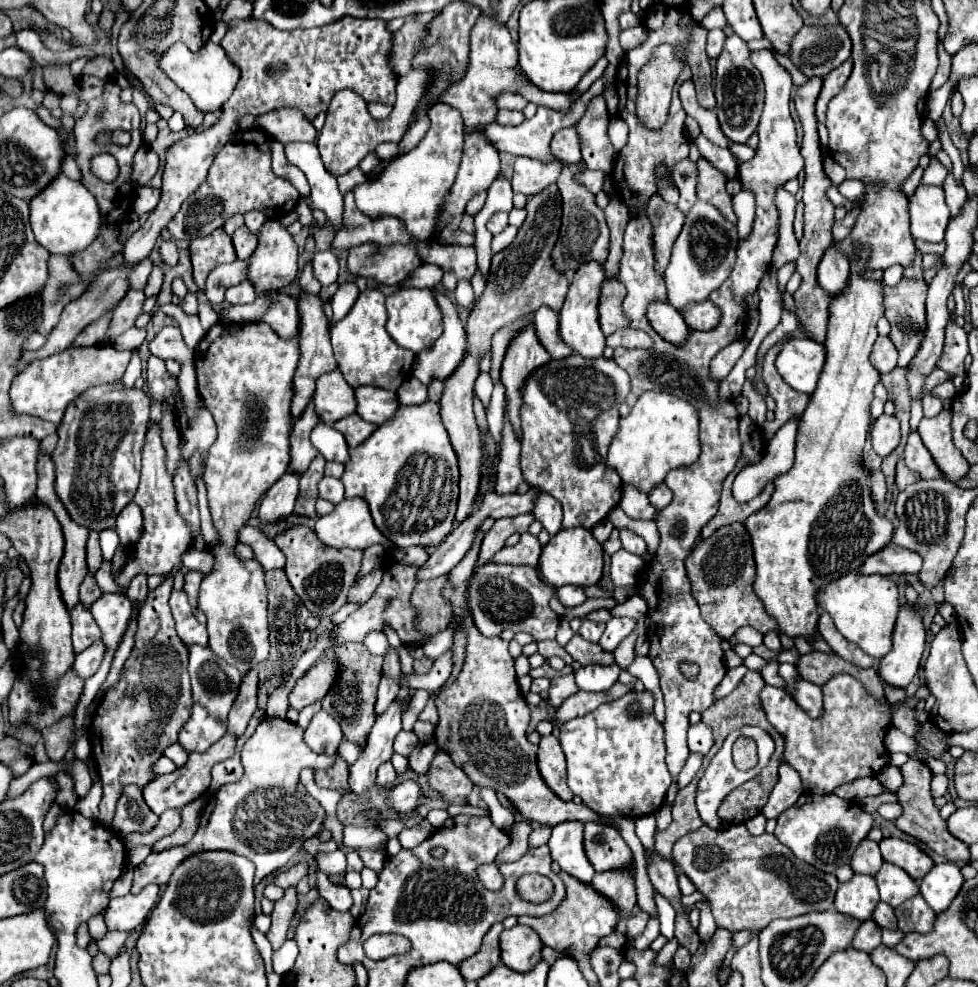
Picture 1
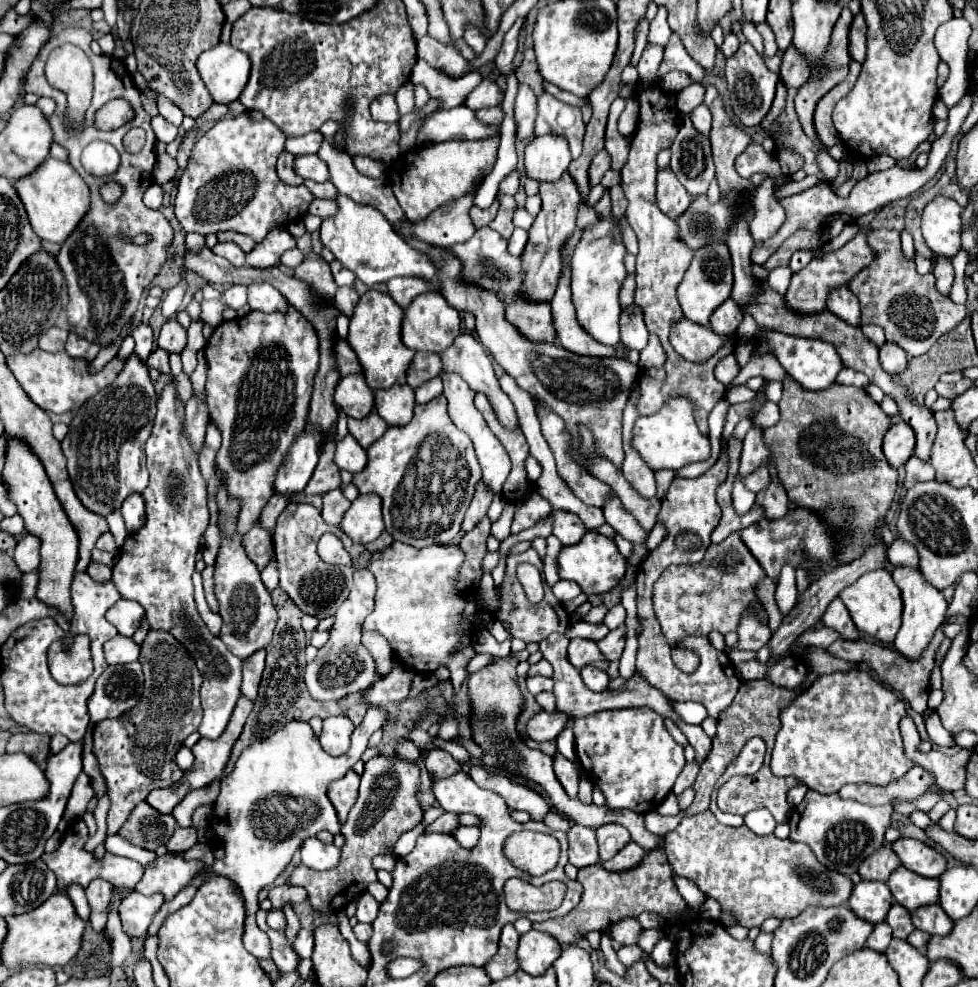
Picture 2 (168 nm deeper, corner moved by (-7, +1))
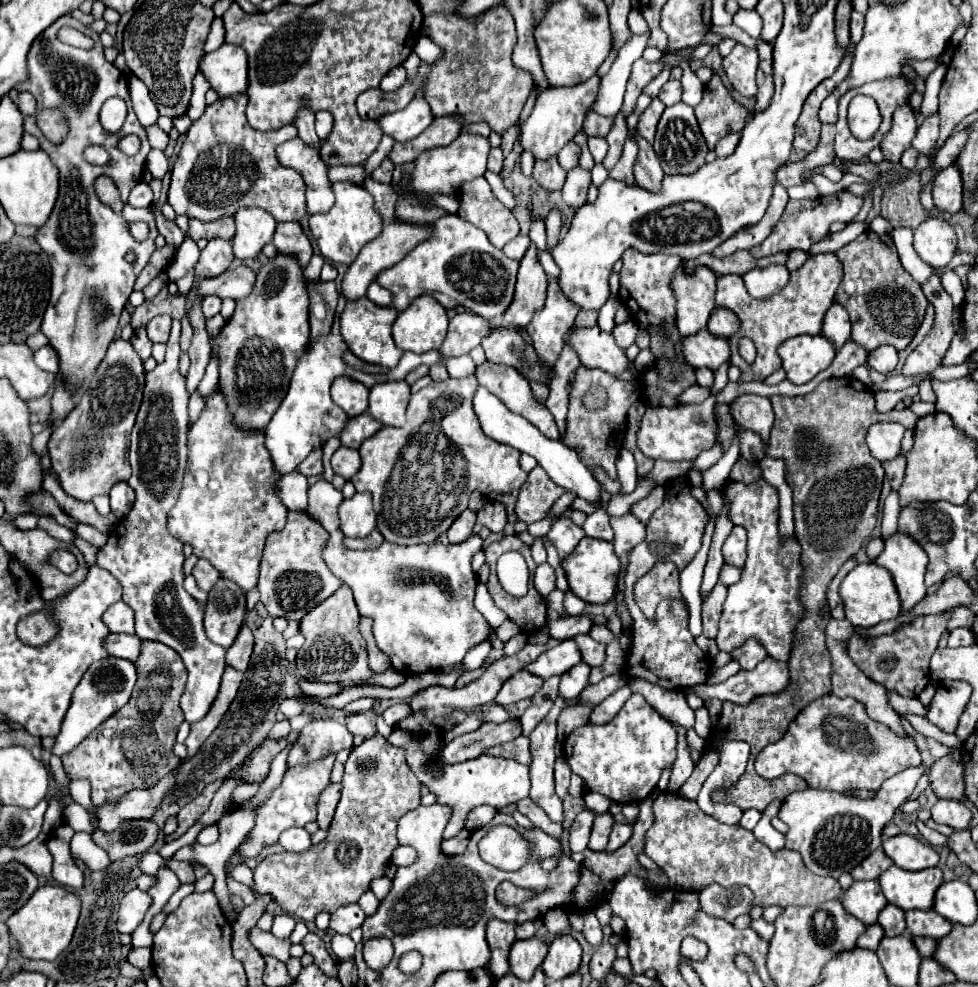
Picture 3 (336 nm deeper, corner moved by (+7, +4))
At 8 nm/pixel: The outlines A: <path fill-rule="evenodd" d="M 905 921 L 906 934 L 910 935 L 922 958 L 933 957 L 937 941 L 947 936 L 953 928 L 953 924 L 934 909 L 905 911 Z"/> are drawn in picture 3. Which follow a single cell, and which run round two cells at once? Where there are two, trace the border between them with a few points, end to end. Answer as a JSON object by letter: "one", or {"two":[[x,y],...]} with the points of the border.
{"A":{"two":[[910,935],[929,936],[937,940]]}}

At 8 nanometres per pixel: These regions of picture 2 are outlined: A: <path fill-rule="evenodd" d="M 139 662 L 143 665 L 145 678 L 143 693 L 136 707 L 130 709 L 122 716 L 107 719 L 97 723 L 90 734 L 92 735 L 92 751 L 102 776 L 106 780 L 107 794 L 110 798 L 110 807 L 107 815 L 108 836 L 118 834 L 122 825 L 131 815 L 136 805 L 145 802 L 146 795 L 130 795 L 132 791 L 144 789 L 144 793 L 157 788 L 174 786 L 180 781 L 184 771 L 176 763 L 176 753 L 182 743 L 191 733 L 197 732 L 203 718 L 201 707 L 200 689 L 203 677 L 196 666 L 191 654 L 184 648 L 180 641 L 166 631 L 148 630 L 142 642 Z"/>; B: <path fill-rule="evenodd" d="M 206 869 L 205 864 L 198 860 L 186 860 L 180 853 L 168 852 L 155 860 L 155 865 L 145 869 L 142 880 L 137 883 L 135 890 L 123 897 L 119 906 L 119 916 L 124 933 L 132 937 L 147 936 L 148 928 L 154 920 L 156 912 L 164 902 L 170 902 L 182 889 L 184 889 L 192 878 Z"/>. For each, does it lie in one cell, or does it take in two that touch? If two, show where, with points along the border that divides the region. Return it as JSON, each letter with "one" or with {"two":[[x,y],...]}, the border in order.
{"A":"one","B":{"two":[[134,890],[147,895],[159,893],[164,901]]}}

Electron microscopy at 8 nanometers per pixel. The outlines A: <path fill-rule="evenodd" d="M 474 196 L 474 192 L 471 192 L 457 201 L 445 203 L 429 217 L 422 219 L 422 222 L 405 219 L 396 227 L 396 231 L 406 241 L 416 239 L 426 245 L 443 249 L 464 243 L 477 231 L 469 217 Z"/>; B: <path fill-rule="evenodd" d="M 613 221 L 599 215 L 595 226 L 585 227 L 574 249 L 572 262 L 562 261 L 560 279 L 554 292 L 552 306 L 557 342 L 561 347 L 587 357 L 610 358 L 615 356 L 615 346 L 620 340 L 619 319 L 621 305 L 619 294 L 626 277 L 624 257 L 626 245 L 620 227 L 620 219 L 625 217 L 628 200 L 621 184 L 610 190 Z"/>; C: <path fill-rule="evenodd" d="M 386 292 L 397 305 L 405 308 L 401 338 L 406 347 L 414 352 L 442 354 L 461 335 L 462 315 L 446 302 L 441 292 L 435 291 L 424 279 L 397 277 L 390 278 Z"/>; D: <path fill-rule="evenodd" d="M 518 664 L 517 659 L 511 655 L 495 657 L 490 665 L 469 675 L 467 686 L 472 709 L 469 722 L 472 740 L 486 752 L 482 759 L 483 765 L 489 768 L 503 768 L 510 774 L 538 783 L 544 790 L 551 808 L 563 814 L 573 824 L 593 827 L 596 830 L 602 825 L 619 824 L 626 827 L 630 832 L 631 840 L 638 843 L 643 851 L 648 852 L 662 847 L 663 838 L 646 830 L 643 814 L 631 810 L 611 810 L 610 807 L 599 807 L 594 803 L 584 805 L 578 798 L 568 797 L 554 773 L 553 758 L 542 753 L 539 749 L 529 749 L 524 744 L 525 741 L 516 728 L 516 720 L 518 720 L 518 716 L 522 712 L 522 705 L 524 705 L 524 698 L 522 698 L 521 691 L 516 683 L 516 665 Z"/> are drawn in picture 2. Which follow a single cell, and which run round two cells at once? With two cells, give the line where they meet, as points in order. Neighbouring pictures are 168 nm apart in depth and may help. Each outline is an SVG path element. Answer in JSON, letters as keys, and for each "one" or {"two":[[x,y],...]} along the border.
{"A":"one","B":{"two":[[571,262],[570,299],[574,305],[577,322],[593,338],[606,345],[614,346]]},"C":{"two":[[431,289],[422,291],[408,306],[404,307]]},"D":"one"}

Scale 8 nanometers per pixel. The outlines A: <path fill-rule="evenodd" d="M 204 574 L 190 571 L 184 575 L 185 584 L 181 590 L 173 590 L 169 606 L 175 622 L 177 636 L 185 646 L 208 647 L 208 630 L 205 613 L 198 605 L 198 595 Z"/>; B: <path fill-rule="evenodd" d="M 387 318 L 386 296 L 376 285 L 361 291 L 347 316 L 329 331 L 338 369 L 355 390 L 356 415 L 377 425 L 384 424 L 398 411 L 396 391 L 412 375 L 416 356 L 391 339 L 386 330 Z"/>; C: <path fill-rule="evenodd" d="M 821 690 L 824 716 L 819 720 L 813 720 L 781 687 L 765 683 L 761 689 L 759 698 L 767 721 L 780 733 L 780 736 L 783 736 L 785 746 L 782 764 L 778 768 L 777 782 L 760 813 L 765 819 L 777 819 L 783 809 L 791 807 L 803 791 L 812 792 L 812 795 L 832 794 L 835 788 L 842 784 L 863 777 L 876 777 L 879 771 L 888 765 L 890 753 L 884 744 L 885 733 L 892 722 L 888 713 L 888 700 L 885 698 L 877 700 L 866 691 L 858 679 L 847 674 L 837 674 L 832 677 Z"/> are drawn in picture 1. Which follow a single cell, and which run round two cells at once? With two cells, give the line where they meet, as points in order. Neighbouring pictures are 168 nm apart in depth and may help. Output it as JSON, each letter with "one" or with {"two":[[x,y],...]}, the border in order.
{"A":{"two":[[181,589],[185,593],[192,614],[199,622],[205,625]]},"B":{"two":[[354,388],[369,384],[395,391]]},"C":{"two":[[782,761],[786,761],[798,773],[804,790]]}}

